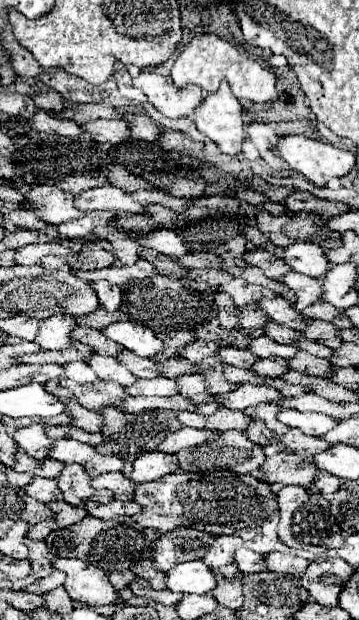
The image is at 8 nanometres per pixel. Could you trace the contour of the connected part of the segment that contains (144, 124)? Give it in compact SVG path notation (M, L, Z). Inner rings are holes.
M125 113L123 119L127 121L133 139L155 141L155 139L161 135L161 129L159 129L151 119L147 119L147 117L141 115L141 113Z

